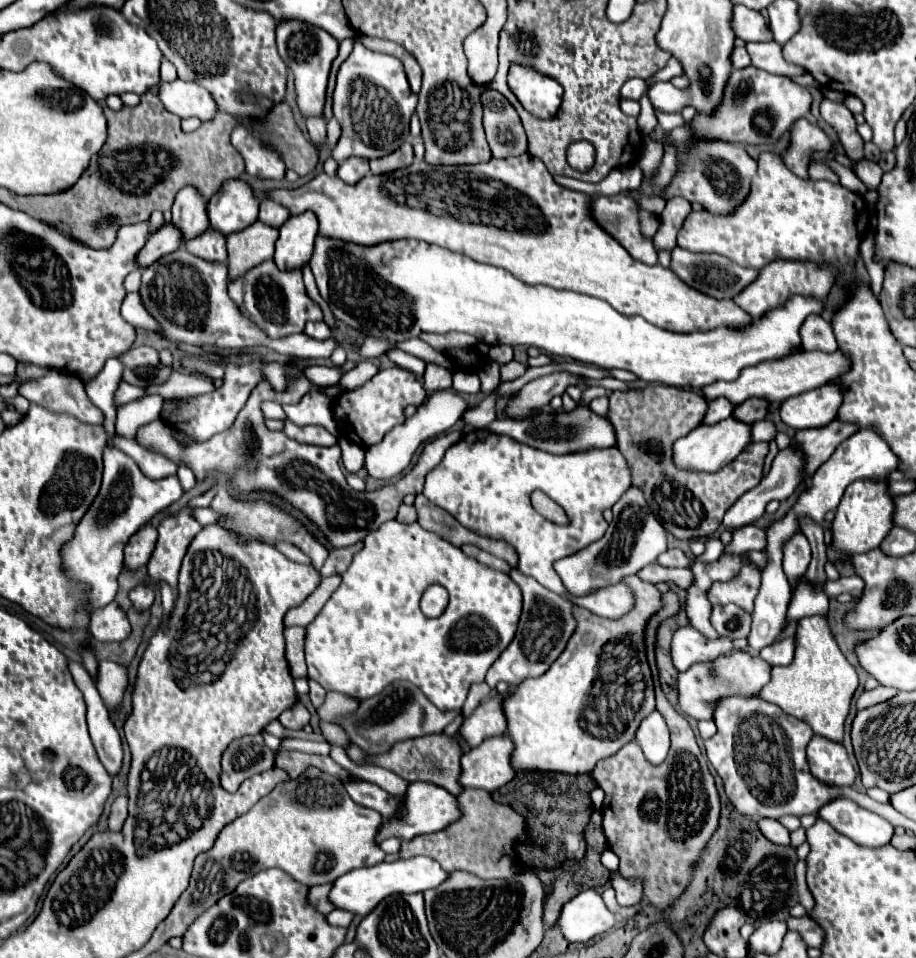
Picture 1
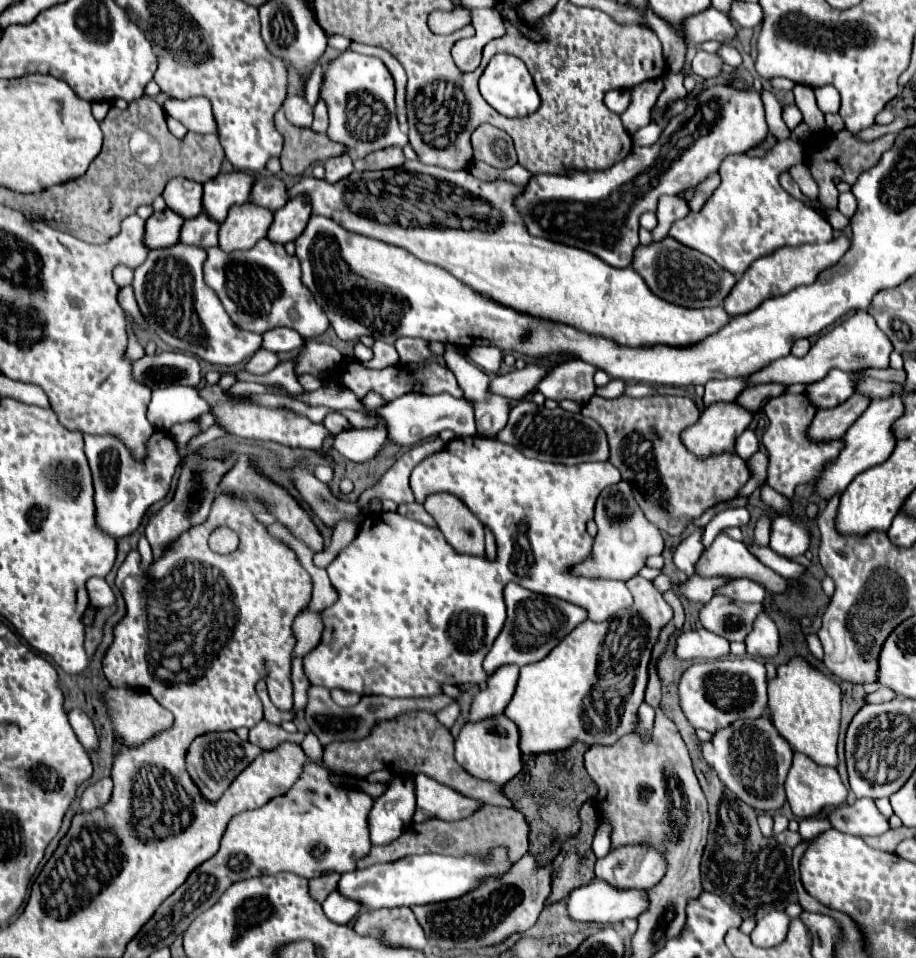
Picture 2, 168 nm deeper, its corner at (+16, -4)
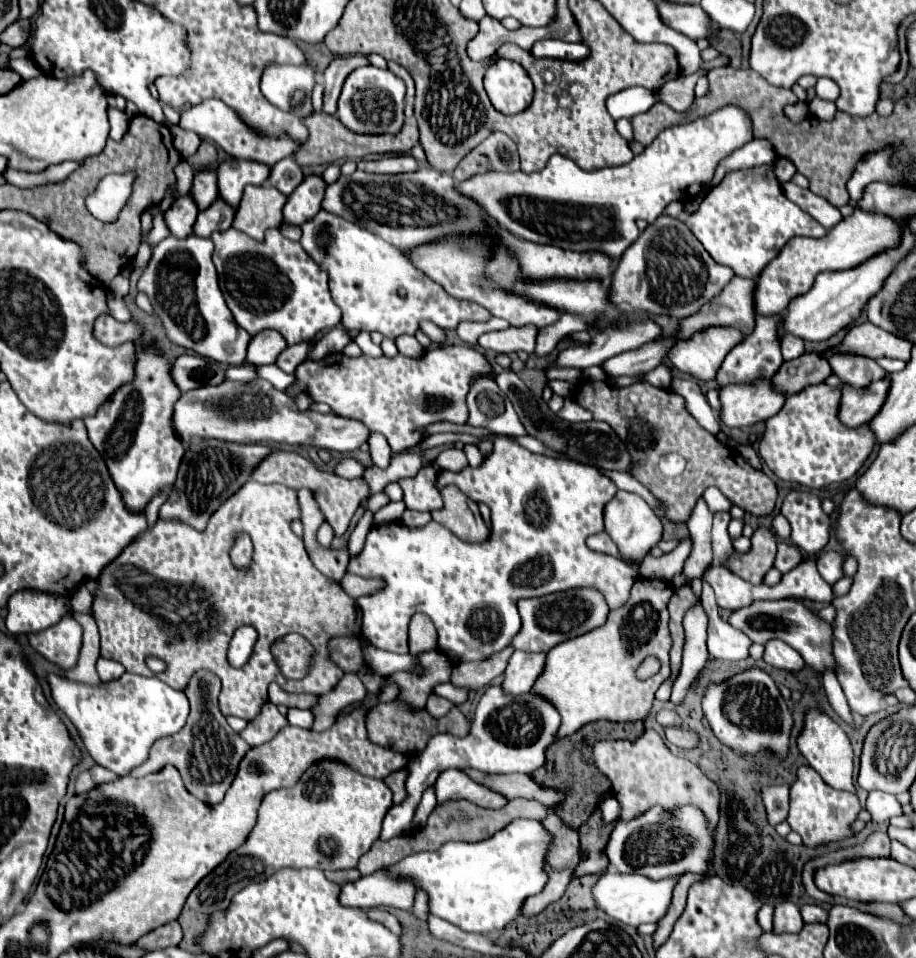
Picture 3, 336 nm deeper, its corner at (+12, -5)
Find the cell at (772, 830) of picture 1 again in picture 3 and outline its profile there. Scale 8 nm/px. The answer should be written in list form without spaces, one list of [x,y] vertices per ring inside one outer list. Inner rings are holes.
[[[788,784],[762,788],[762,800],[768,812],[768,824],[776,826],[788,816]]]

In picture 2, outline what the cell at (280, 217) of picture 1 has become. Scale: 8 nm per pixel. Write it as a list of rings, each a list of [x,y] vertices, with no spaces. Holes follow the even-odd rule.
[[[264,175],[254,183],[250,201],[276,211],[288,201],[288,189],[278,175]]]

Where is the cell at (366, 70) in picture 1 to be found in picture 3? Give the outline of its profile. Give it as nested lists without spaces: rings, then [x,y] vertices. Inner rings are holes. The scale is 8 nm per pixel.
[[[372,64],[356,68],[344,82],[336,116],[356,134],[398,134],[404,126],[404,92],[406,86],[402,78],[394,76],[390,70]]]

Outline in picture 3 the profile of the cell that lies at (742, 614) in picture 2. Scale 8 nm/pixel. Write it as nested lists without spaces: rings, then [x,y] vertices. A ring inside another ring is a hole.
[[[760,600],[752,602],[752,606],[744,606],[740,610],[734,610],[728,616],[730,626],[736,626],[742,630],[752,642],[764,644],[772,638],[780,638],[786,644],[790,644],[794,650],[800,652],[806,664],[810,664],[814,670],[820,674],[824,668],[834,668],[834,658],[832,658],[832,626],[820,620],[816,614],[812,614],[800,600]]]

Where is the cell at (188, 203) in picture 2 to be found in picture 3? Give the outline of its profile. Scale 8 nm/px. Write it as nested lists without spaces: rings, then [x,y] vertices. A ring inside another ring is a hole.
[[[204,170],[204,172],[196,174],[192,180],[190,194],[192,194],[192,198],[196,198],[196,206],[200,206],[200,210],[206,210],[218,198],[216,174],[212,170]]]

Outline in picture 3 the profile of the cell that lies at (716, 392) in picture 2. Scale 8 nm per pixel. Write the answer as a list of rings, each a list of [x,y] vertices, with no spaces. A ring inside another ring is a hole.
[[[756,316],[756,326],[752,334],[748,334],[738,346],[732,348],[732,352],[724,358],[720,370],[716,372],[716,382],[720,388],[728,384],[748,384],[756,382],[760,378],[772,378],[774,372],[780,368],[782,354],[780,354],[780,342],[778,342],[778,328],[780,318],[778,316]]]

